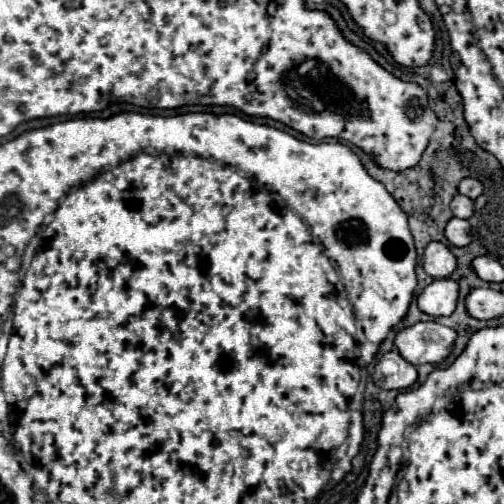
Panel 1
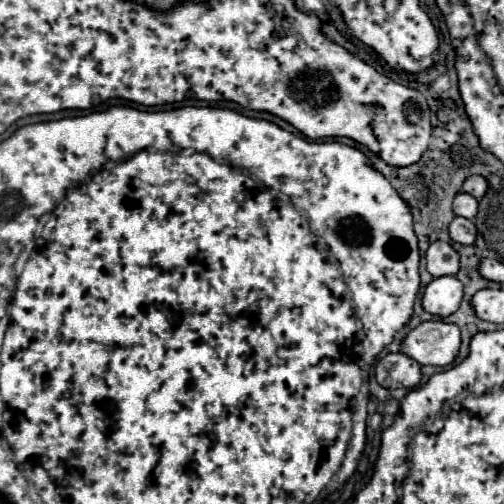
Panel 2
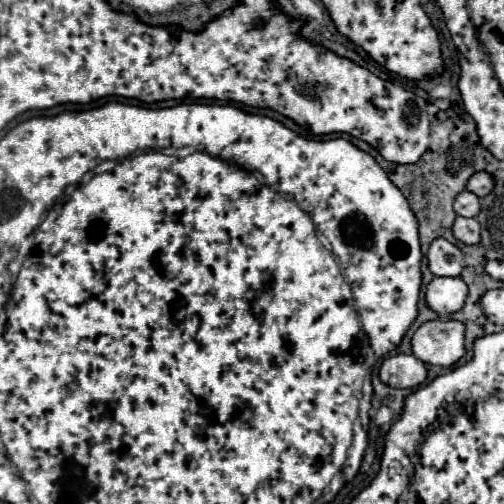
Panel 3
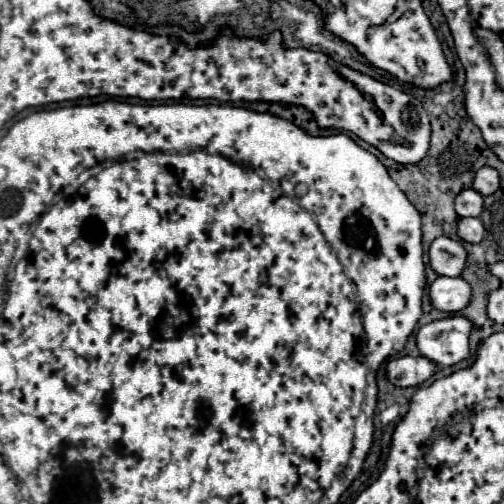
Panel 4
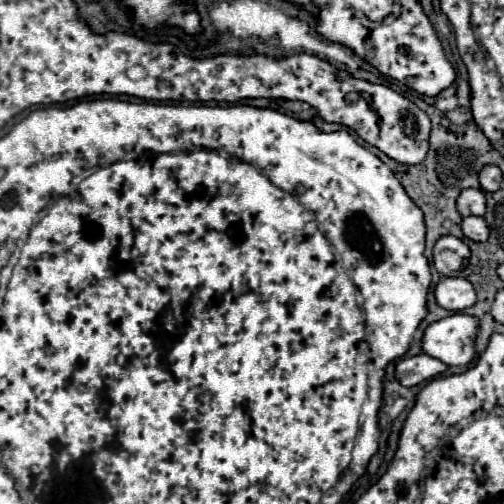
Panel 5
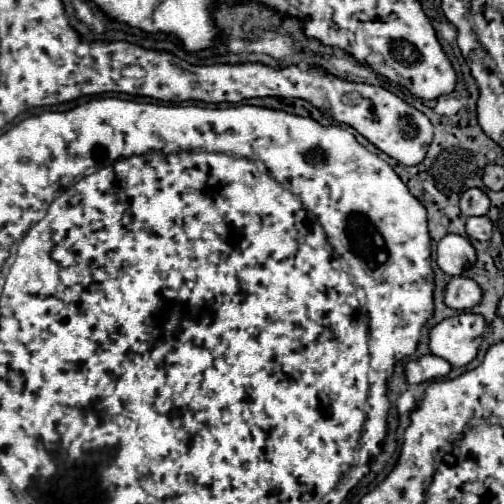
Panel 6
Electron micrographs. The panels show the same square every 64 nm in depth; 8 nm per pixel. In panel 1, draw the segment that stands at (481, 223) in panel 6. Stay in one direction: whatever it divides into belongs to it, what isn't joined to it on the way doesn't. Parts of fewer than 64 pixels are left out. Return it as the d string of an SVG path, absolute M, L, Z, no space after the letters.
M450 218L450 222L446 224L444 234L446 234L448 242L454 244L454 246L466 246L466 244L470 244L470 224L466 220Z

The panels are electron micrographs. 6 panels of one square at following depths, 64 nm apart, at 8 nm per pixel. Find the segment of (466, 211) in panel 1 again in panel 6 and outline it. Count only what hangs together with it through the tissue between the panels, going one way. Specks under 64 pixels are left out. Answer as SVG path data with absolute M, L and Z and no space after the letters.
M470 188L460 198L460 210L462 210L462 214L466 218L470 218L470 216L486 216L488 208L490 208L490 200L488 200L486 192L480 190L480 188Z

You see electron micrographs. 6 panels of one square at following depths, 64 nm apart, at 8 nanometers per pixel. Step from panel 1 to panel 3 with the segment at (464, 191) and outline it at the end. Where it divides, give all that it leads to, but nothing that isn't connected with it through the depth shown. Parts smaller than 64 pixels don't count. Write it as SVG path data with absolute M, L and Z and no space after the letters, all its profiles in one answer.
M476 172L470 180L468 180L468 184L466 184L466 190L470 190L470 192L474 192L476 196L486 196L490 190L494 188L494 180L492 180L492 176L488 176L486 172Z

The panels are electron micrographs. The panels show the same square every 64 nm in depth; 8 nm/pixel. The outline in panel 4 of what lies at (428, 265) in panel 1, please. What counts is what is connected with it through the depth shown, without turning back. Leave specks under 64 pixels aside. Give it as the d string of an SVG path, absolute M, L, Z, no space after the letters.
M440 236L432 242L428 256L432 270L440 276L460 276L466 262L464 246L458 240L450 240L446 236Z

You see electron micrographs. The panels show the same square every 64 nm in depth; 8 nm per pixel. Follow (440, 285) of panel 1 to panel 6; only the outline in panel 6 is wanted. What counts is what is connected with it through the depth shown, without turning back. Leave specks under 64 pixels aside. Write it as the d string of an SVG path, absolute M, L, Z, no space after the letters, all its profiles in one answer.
M454 276L446 282L444 288L444 304L454 310L470 310L480 302L480 286L466 278Z

